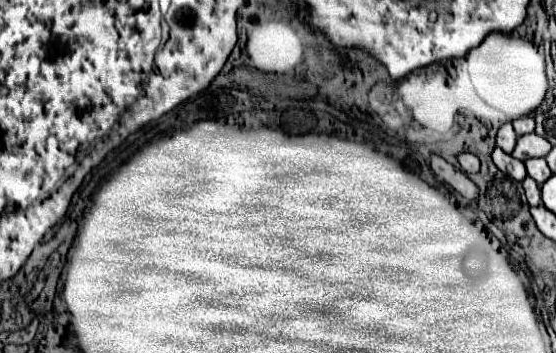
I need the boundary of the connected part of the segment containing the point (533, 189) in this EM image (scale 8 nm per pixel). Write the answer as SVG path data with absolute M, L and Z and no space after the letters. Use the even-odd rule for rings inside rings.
M526 176L526 180L522 182L522 188L524 188L524 194L526 194L526 200L530 206L538 206L540 204L540 190L536 186L534 180L530 180L530 176Z

